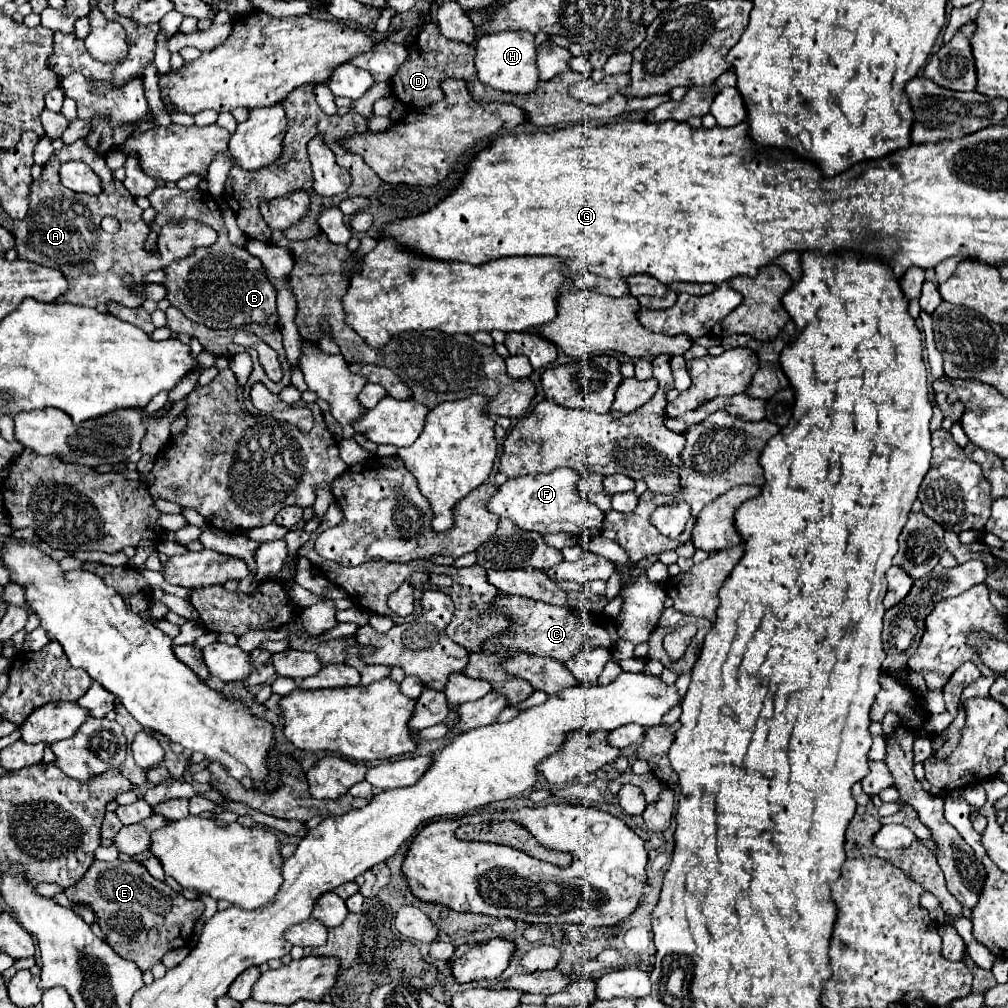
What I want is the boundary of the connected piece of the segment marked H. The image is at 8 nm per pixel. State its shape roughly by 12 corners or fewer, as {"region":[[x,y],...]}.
{"region":[[486,34],[476,44],[480,82],[534,92],[534,36]]}

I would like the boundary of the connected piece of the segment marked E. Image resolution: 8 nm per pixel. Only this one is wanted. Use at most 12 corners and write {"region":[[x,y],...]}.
{"region":[[96,860],[66,888],[142,972],[204,910],[138,862]]}

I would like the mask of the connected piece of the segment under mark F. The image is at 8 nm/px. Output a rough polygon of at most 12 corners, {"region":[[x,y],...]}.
{"region":[[572,468],[506,480],[488,510],[522,530],[600,536]]}

